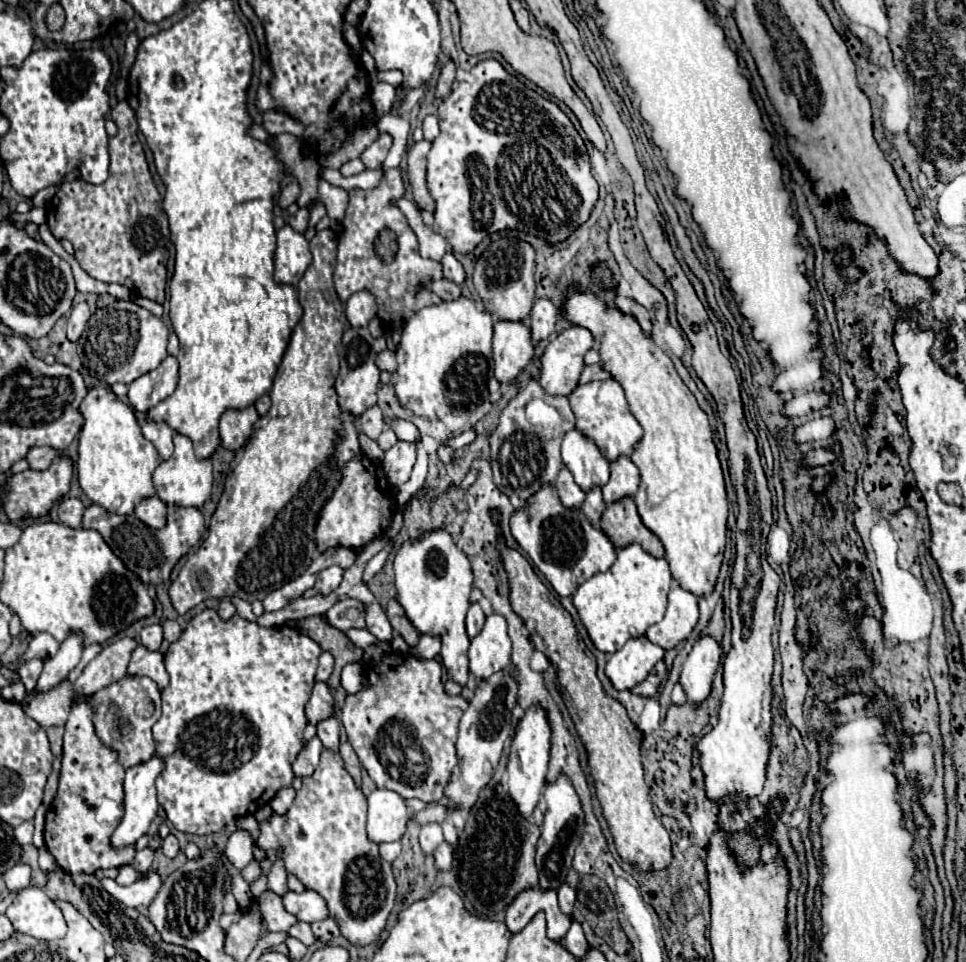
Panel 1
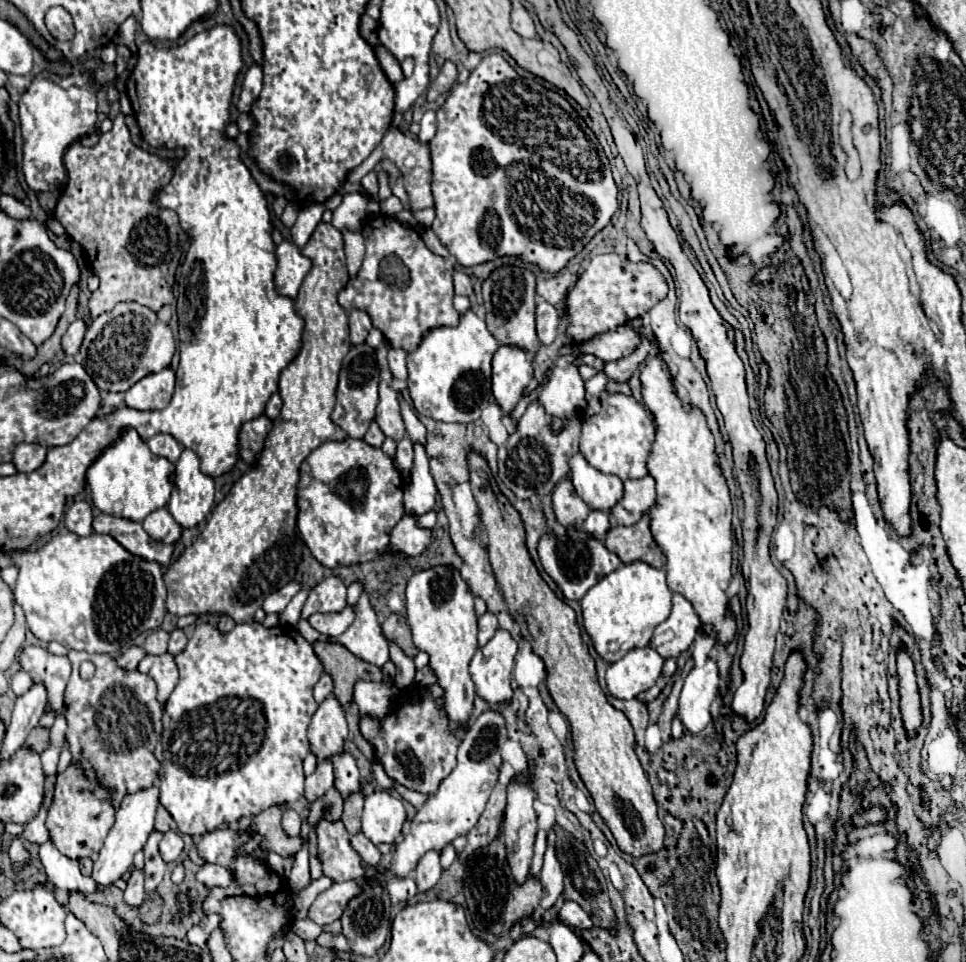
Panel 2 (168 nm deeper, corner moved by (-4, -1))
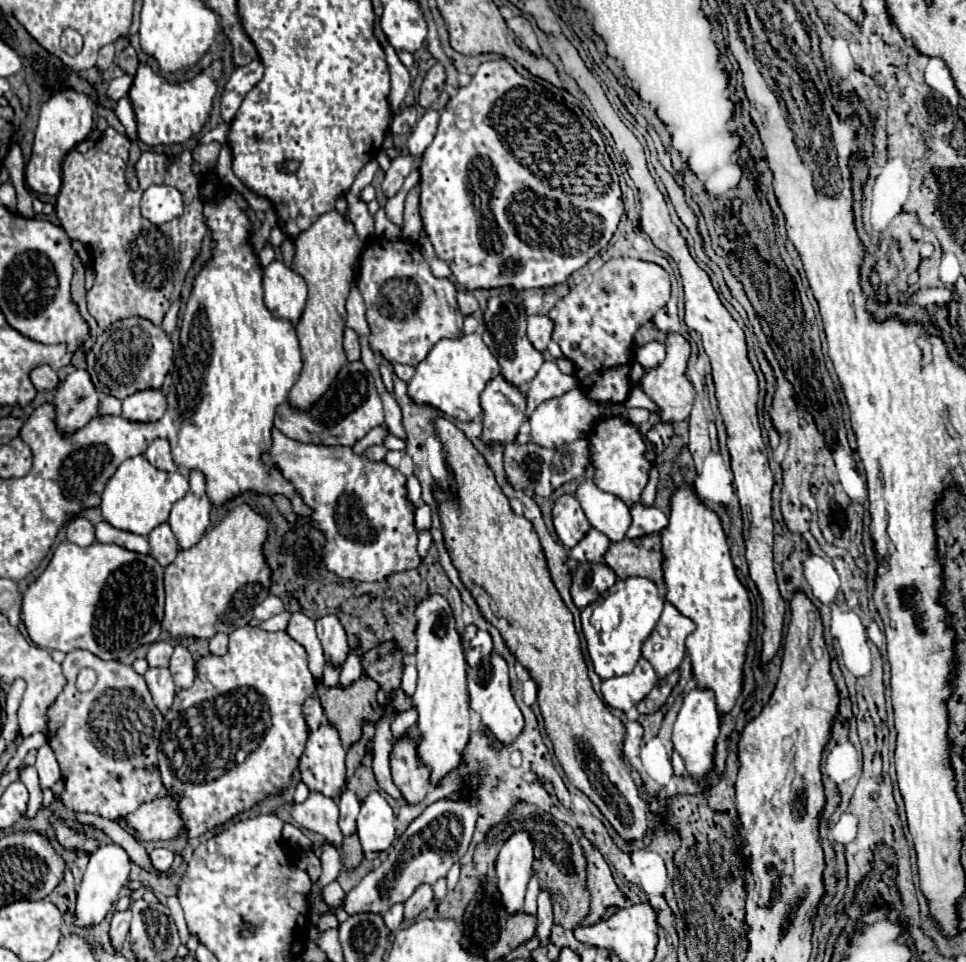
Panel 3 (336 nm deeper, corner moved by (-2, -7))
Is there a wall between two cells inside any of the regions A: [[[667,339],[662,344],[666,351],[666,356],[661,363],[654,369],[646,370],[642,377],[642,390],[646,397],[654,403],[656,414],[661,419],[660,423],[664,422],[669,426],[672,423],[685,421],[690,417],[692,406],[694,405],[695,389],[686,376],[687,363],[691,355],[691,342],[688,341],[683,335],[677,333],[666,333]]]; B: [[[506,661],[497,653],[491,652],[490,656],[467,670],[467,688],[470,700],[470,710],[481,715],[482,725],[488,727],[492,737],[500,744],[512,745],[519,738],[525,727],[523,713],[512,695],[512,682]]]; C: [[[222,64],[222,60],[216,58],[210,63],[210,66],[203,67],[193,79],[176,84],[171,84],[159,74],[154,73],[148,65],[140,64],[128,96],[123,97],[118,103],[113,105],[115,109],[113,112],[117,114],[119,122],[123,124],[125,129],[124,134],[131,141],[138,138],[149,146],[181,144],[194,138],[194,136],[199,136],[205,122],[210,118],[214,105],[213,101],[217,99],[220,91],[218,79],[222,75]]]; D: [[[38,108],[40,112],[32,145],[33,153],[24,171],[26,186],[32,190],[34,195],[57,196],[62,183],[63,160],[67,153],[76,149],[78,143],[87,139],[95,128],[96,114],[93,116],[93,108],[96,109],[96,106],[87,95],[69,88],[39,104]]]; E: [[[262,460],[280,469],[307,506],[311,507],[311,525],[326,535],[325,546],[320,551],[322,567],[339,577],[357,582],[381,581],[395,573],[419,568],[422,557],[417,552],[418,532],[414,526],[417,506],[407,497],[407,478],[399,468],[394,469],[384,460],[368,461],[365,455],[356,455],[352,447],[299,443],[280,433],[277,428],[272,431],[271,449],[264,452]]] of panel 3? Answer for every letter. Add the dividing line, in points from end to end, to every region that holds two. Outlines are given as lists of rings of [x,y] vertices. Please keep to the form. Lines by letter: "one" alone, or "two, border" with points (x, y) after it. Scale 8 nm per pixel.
A: one
B: one
C: two, border (128, 96), (127, 98), (134, 113), (137, 137)
D: one
E: one

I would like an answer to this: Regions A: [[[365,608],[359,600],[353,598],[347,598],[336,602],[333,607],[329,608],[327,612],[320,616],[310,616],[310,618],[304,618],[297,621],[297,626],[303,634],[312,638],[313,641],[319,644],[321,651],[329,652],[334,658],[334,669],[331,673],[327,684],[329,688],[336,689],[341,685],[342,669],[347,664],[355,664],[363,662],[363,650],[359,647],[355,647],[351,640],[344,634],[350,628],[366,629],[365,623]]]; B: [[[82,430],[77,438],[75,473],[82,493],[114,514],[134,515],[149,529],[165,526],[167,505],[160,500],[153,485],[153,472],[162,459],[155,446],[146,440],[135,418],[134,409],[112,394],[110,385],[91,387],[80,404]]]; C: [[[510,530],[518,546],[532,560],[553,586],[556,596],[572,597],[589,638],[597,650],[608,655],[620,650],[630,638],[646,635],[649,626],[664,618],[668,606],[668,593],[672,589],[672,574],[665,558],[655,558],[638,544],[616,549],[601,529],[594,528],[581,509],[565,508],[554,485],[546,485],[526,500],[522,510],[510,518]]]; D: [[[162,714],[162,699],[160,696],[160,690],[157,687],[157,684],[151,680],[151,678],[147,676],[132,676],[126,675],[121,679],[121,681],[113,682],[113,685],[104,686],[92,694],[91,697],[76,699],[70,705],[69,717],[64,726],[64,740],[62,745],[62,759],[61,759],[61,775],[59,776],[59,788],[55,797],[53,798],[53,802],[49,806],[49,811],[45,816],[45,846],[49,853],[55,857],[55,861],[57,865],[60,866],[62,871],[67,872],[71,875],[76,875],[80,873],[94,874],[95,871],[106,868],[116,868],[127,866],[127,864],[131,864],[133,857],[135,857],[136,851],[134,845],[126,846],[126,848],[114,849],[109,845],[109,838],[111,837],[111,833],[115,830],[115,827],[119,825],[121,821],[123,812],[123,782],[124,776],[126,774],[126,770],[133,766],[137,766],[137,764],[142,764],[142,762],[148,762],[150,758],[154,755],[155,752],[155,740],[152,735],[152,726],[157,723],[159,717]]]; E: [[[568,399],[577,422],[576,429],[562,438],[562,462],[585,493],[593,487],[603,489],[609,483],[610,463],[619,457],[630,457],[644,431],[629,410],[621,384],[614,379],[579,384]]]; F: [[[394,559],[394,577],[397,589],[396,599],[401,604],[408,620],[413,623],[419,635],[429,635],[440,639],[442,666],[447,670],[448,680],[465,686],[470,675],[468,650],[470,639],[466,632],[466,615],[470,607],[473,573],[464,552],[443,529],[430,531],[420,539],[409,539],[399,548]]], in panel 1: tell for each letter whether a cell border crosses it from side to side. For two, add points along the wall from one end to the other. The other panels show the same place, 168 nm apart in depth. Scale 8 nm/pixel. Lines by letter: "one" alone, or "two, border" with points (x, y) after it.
A: two, border (321, 616), (332, 625), (343, 633)
B: two, border (155, 495), (145, 497), (134, 508), (134, 514)
C: two, border (616, 549), (616, 557), (608, 569), (594, 573), (586, 579), (572, 593), (572, 597)
D: two, border (88, 698), (87, 701), (92, 707), (94, 734), (116, 754), (116, 759), (125, 771)
E: two, border (576, 430), (590, 439), (609, 463)
F: one

